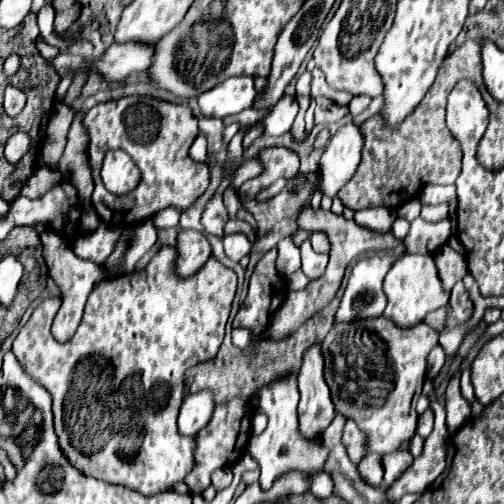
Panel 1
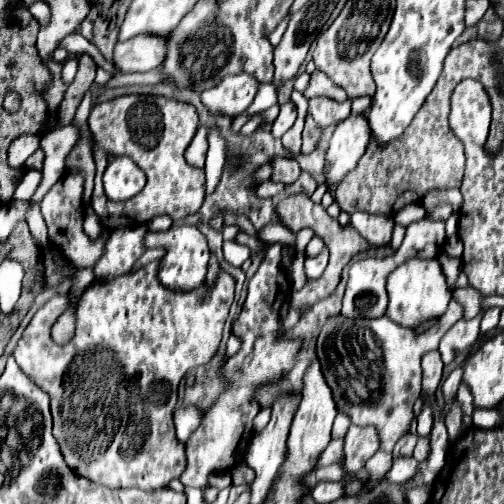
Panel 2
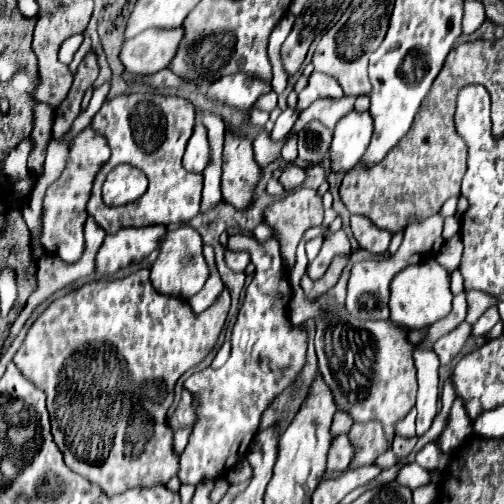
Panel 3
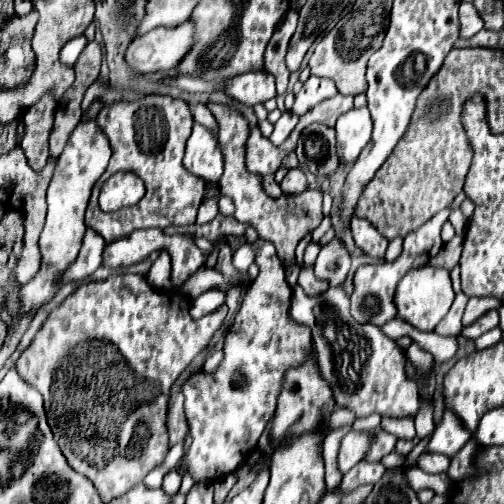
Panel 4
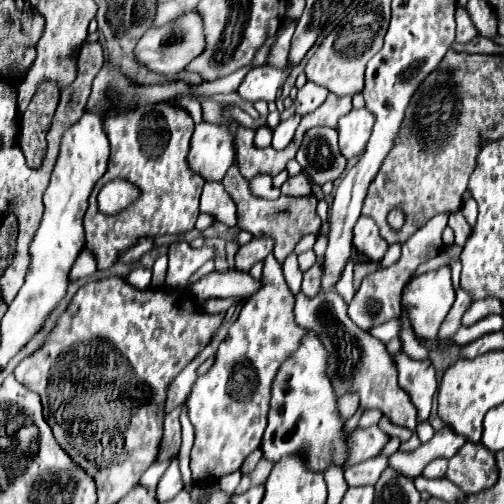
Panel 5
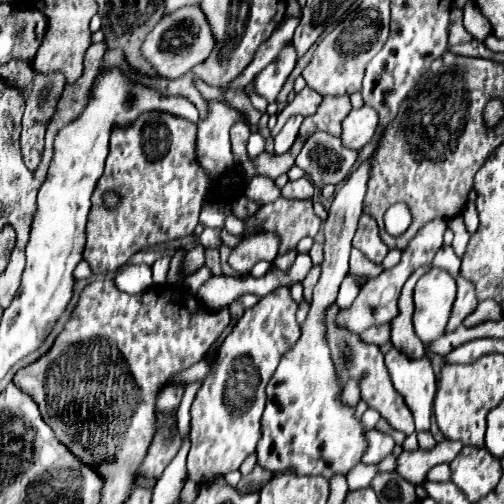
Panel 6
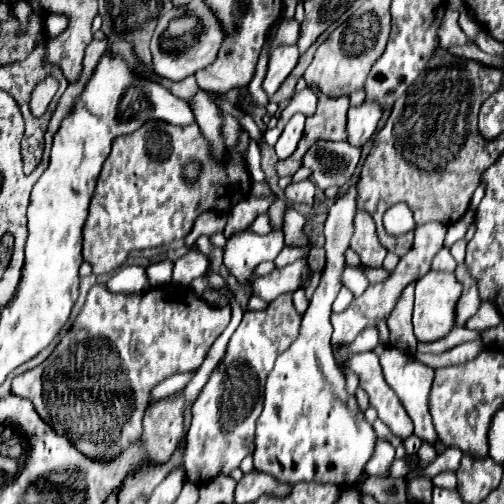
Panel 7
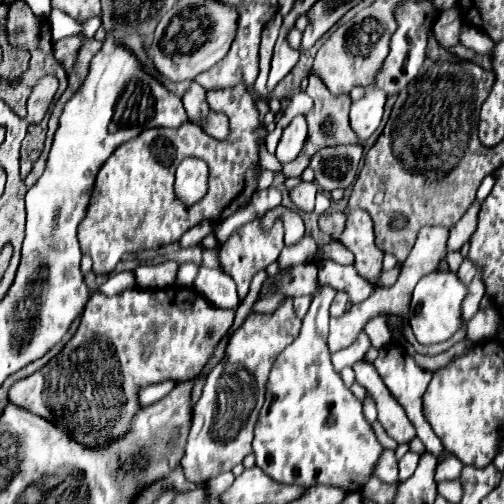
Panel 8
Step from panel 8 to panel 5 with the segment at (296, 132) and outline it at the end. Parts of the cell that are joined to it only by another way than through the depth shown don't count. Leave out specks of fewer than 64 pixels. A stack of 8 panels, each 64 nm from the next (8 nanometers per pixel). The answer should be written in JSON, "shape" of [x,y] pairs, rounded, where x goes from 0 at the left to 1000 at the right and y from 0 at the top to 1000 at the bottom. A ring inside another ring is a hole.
{"shape":[[[579,230],[571,238],[560,238],[548,254],[544,254],[544,266],[540,266],[540,294],[548,298],[560,298],[567,294],[567,286],[575,286],[579,270],[583,270],[583,258],[595,242],[595,230]]]}

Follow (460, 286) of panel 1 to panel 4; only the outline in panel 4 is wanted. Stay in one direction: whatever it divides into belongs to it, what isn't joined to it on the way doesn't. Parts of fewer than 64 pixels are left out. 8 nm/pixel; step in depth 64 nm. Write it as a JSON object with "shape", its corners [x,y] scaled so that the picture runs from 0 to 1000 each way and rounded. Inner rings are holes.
{"shape":[[[937,587],[937,591],[929,595],[929,607],[925,607],[925,619],[921,619],[917,643],[921,643],[921,647],[933,647],[937,639],[944,639],[956,623],[964,623],[964,619],[976,615],[976,611],[992,611],[992,595],[984,595],[984,591]]]}

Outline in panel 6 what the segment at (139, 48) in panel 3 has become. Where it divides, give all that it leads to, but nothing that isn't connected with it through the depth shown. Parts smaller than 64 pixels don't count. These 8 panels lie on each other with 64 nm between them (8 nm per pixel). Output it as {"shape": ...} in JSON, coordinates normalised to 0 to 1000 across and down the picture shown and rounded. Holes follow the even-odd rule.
{"shape":[[[397,12],[357,16],[341,32],[325,32],[282,87],[282,111],[325,155],[353,155],[369,147],[381,131],[397,127],[397,119],[409,119],[413,103],[421,103],[421,67]]]}

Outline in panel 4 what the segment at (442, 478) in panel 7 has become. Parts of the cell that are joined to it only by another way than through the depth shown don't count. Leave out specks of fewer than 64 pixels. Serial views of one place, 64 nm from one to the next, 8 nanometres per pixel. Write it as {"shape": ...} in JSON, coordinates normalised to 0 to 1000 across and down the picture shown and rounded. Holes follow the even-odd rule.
{"shape":[[[837,897],[825,921],[829,921],[833,929],[841,929],[841,937],[869,940],[869,937],[885,937],[885,933],[889,933],[893,909],[881,905],[881,901],[869,901],[869,897]]]}

